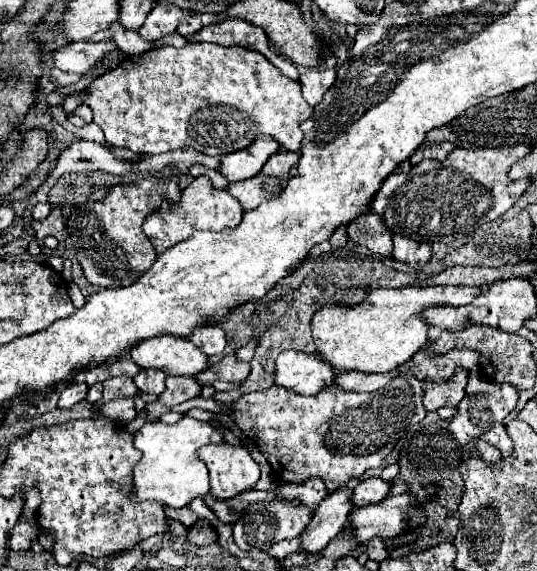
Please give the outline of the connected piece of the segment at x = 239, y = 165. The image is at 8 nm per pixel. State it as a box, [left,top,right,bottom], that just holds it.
[218,136,280,184]

